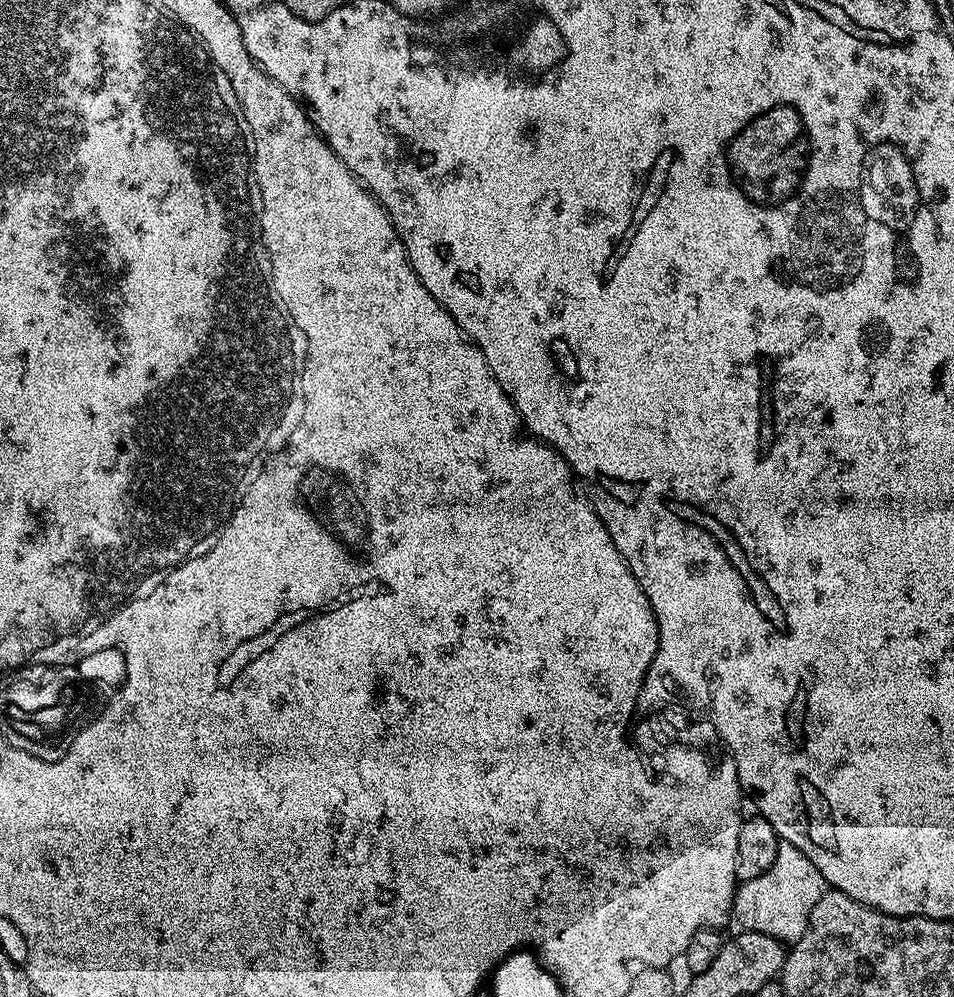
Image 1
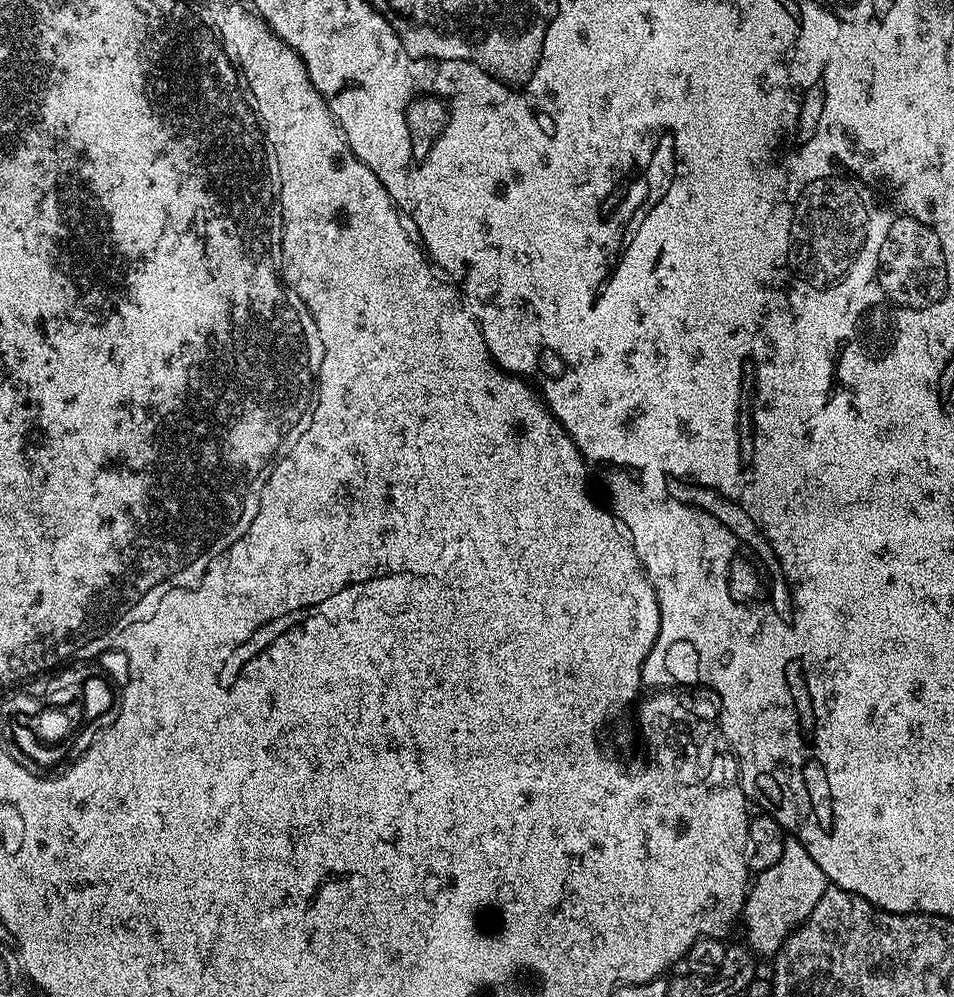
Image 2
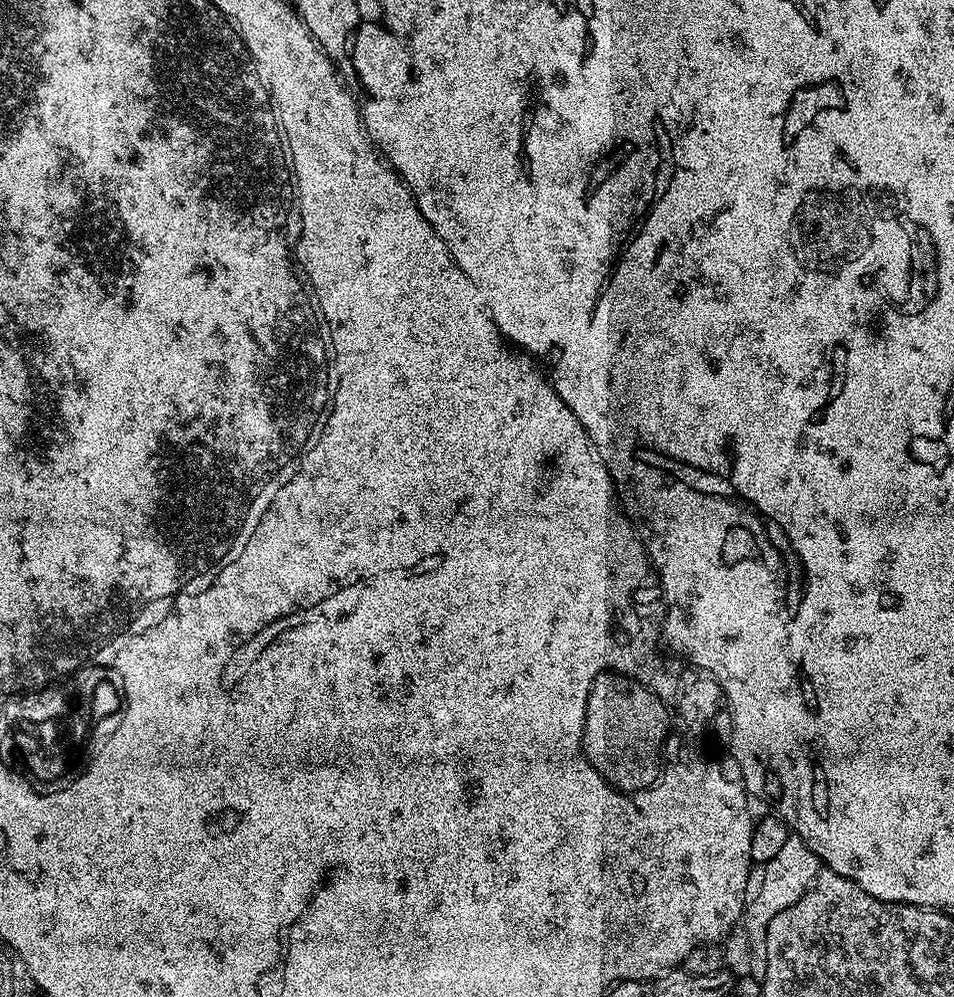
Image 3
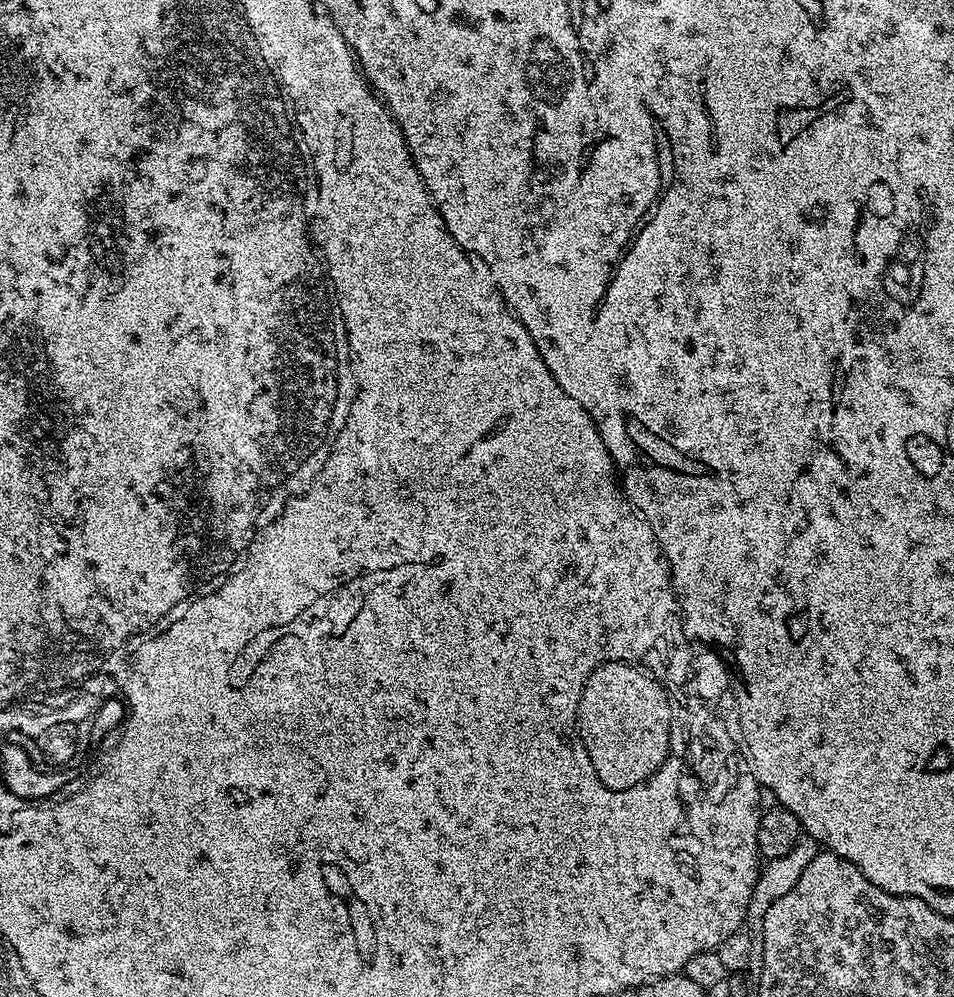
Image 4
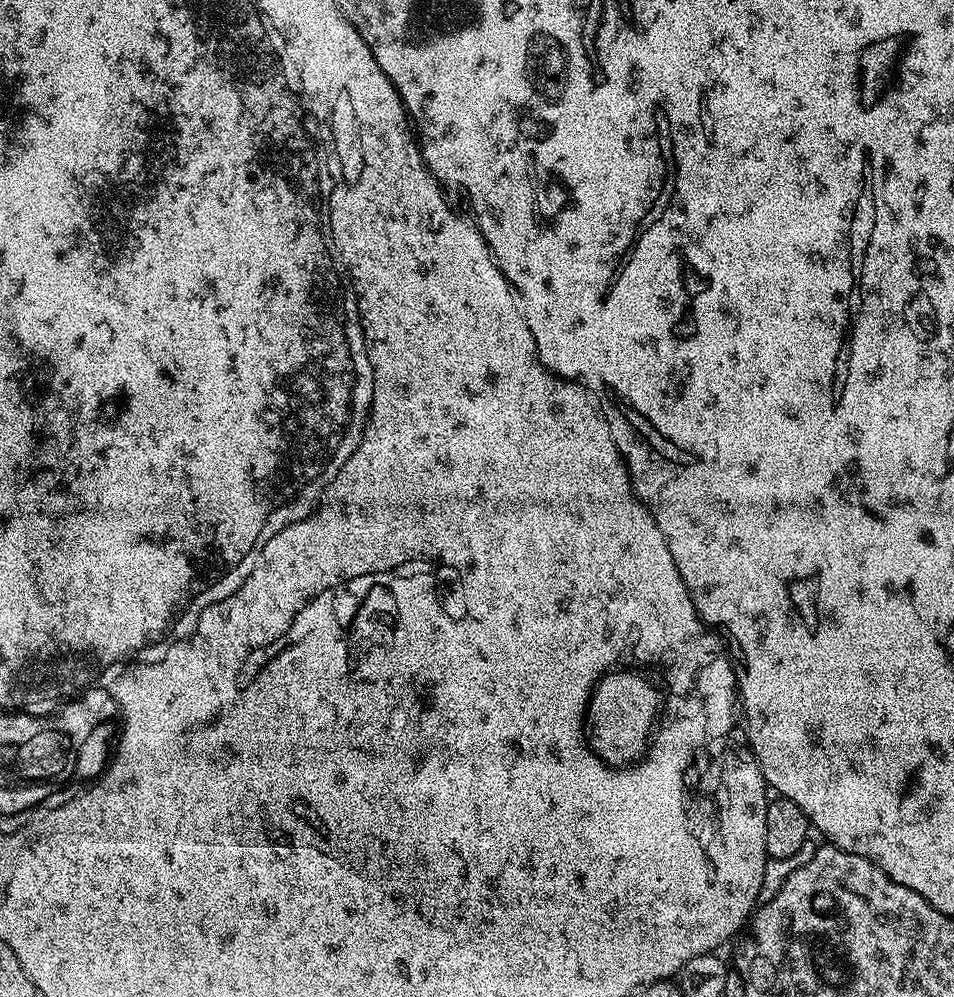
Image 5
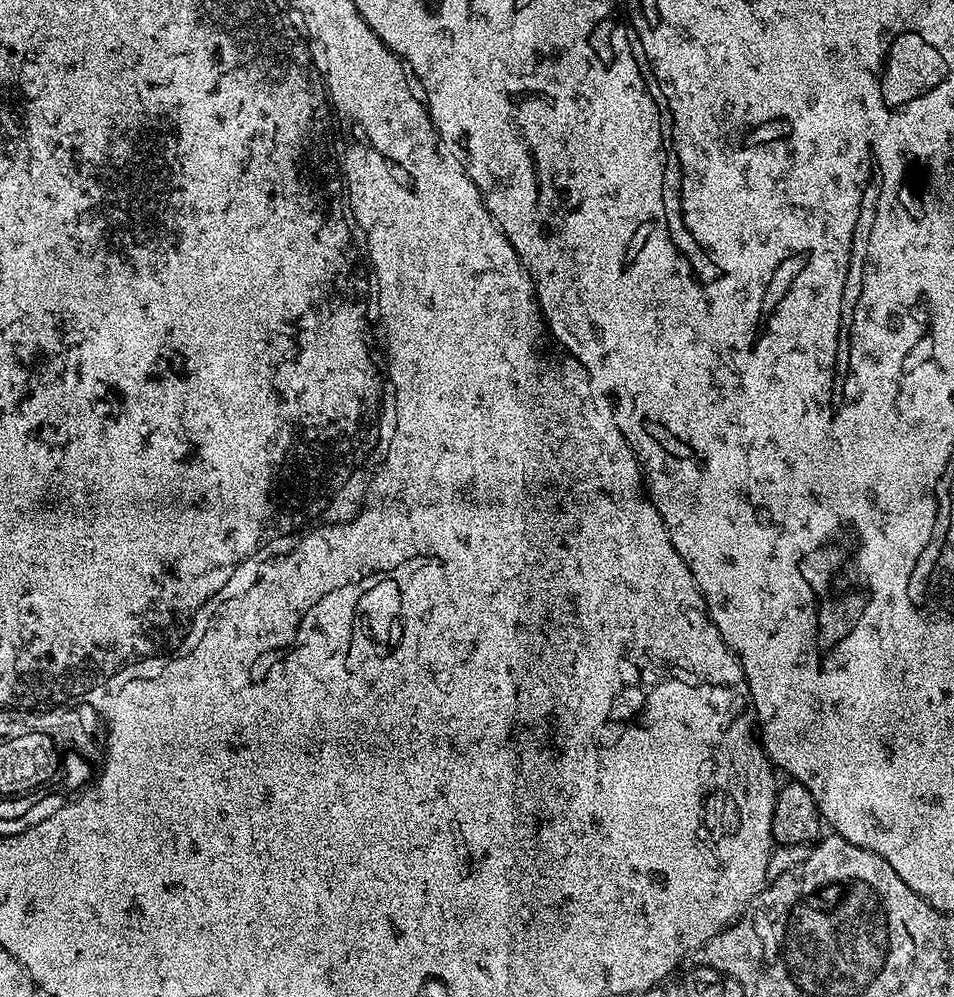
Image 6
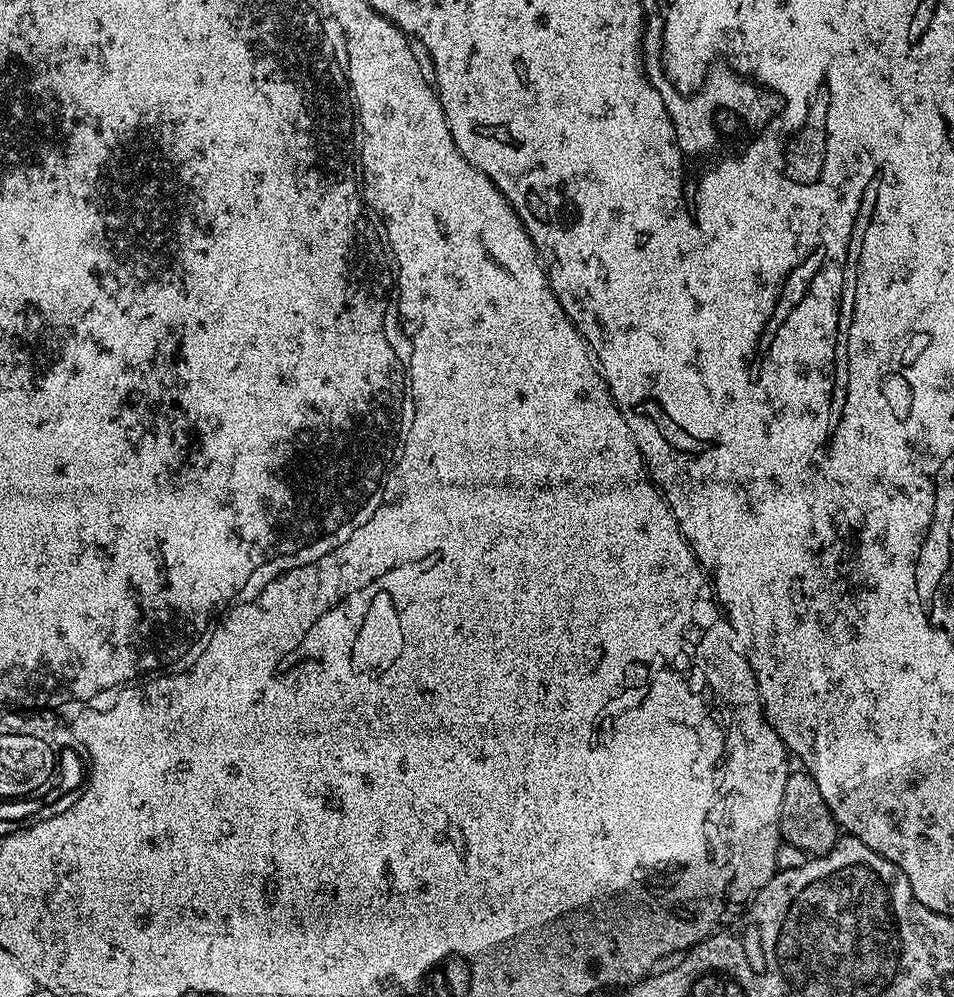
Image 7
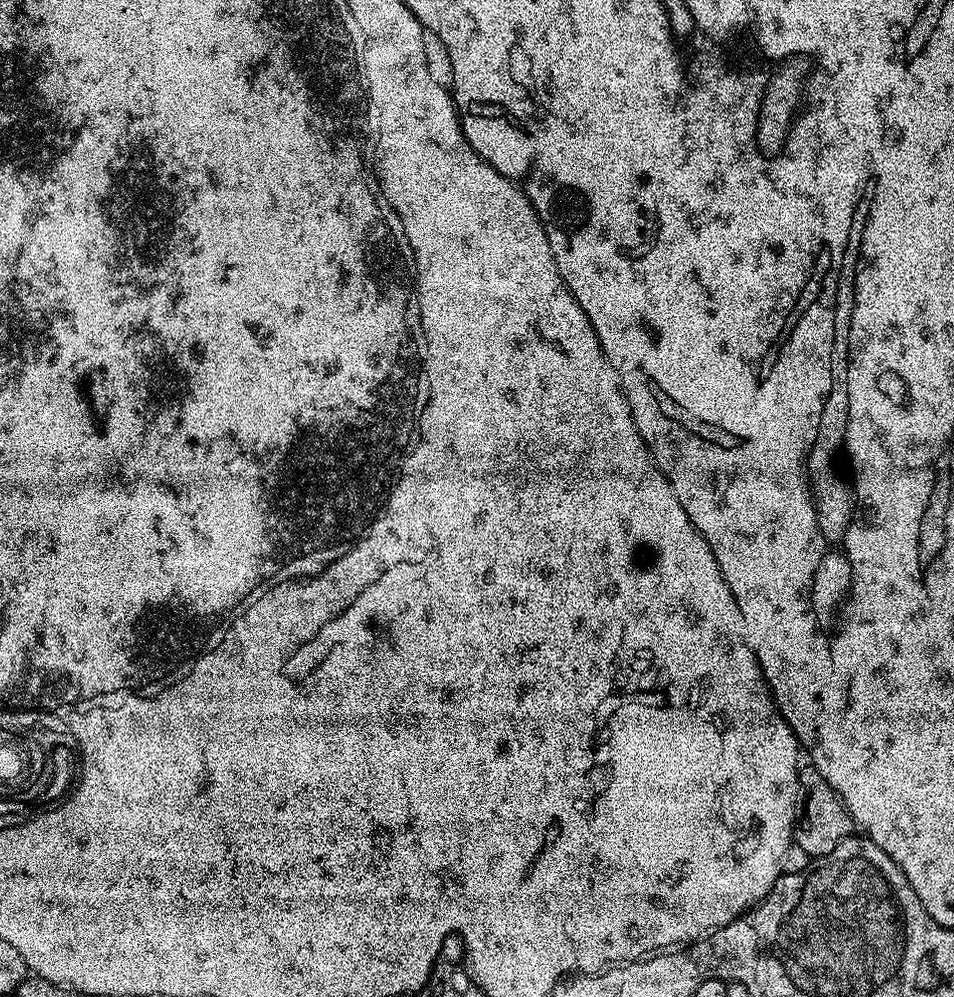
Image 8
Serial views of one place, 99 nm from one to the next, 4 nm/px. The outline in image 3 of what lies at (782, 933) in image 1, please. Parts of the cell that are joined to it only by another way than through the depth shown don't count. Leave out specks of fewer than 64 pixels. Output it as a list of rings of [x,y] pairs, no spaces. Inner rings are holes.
[[[795,834],[788,835],[782,850],[778,850],[778,854],[774,854],[774,858],[763,865],[760,885],[756,893],[755,888],[751,893],[742,917],[742,928],[744,924],[744,932],[748,935],[747,975],[763,981],[766,974],[766,930],[770,926],[770,918],[794,906],[794,902],[798,902],[798,898],[802,898],[802,894],[806,894],[809,886],[816,881],[821,867],[819,858],[812,853],[810,846],[806,846],[806,842],[802,842],[802,838]]]

